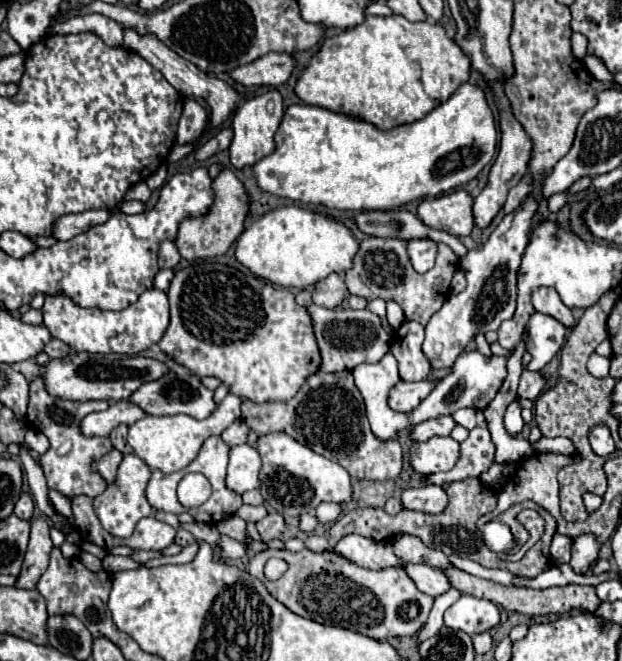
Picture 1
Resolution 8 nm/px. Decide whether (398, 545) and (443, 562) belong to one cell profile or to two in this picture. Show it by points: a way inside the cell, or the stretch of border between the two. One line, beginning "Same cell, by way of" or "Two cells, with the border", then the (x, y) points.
Same cell, by way of (428, 553)

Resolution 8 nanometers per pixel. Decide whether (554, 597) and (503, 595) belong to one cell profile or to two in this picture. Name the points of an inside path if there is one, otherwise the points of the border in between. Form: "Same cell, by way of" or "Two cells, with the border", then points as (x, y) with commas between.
Same cell, by way of (528, 600)

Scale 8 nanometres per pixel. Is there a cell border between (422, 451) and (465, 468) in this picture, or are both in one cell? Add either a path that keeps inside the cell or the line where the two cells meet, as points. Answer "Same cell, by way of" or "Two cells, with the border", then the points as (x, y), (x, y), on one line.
Two cells, with the border (427, 476), (433, 475), (434, 473), (452, 470), (455, 467), (455, 464), (459, 461), (459, 458), (461, 457), (460, 443)

